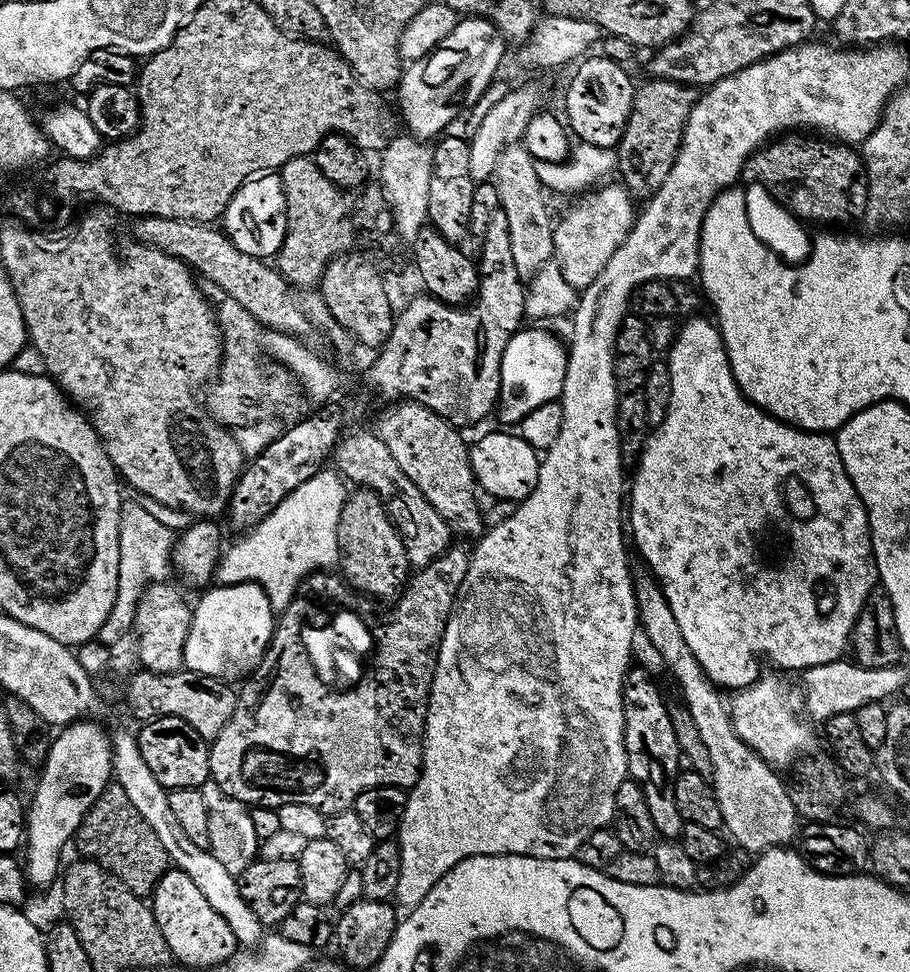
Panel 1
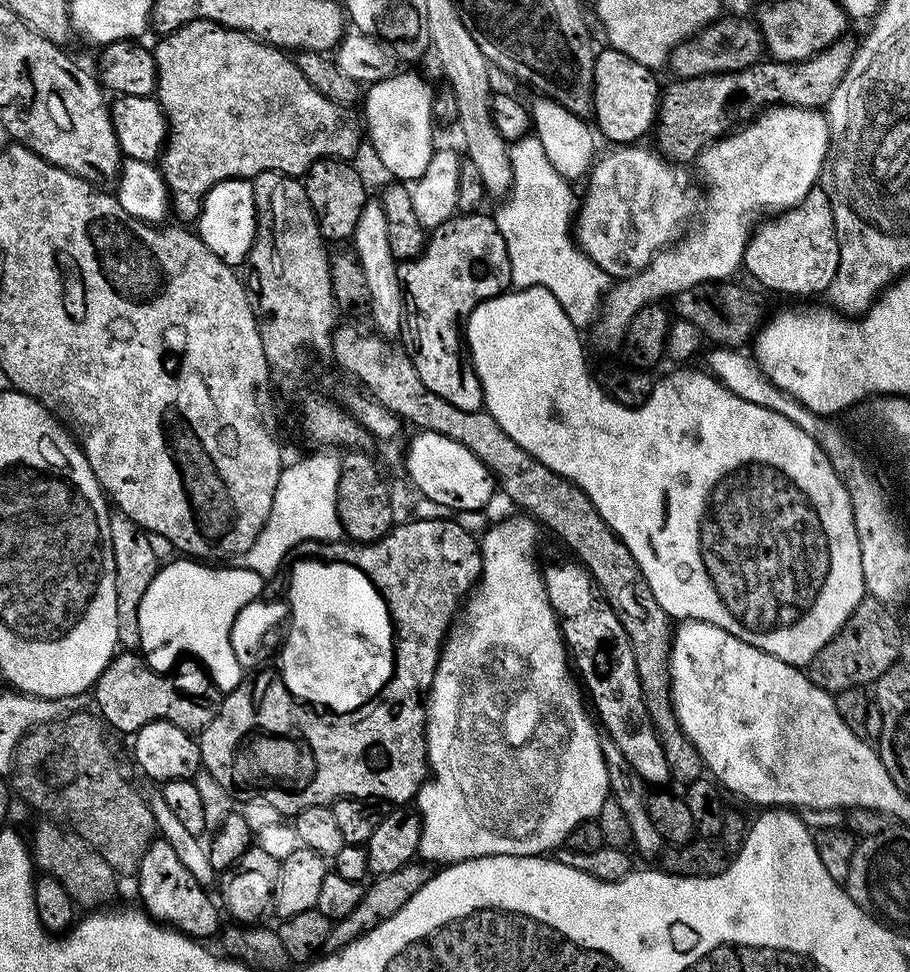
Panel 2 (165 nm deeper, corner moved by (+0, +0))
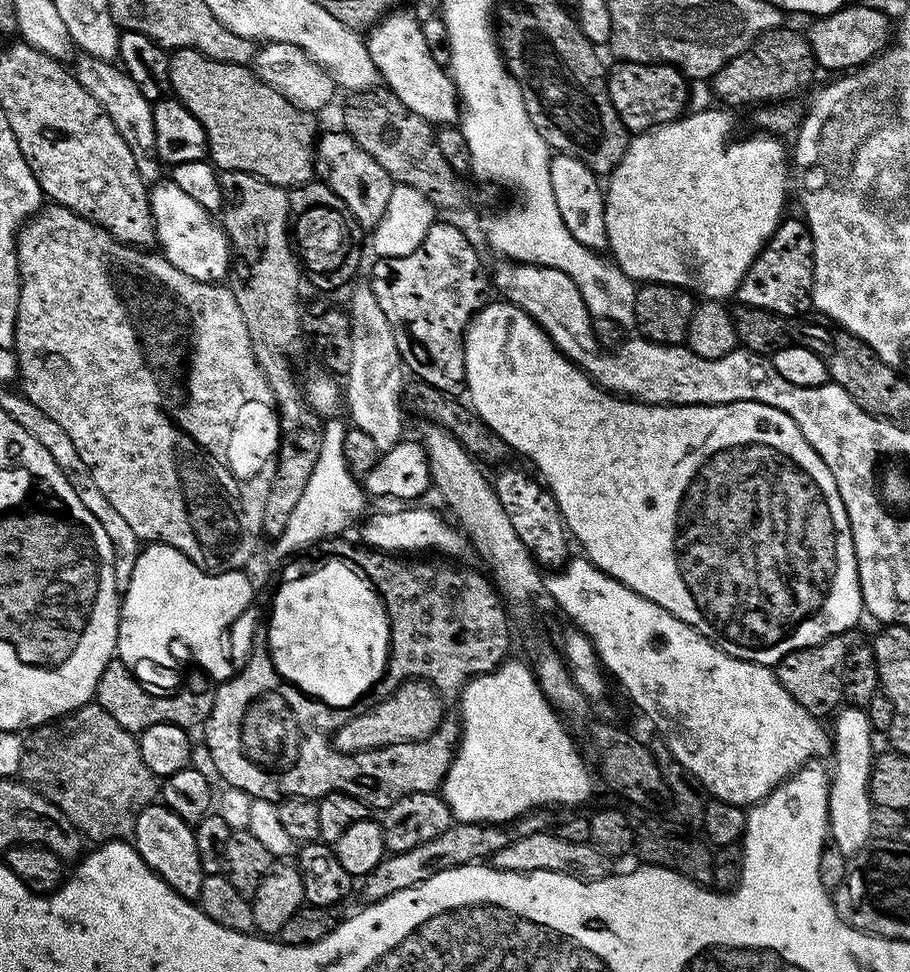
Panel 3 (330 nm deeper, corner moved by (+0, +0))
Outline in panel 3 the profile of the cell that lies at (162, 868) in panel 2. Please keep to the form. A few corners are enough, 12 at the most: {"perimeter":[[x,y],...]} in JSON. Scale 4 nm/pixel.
{"perimeter":[[164,803],[138,814],[130,840],[184,900],[205,874],[193,825]]}

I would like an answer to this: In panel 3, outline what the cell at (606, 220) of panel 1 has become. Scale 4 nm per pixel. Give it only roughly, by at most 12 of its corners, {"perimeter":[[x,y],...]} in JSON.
{"perimeter":[[689,111],[603,191],[631,280],[724,302],[785,215],[790,156]]}

